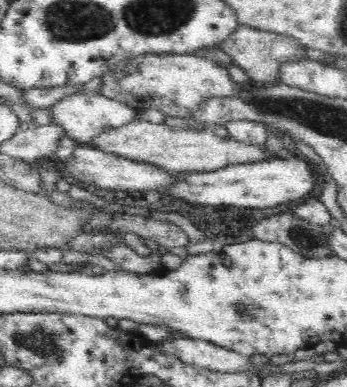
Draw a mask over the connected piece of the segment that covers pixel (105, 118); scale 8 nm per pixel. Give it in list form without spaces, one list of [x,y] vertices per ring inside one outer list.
[[[77,92],[63,96],[50,109],[51,124],[61,128],[64,135],[69,136],[79,144],[89,144],[91,138],[97,136],[98,133],[136,120],[137,114],[133,108],[126,106],[126,104],[100,96],[95,92]]]

